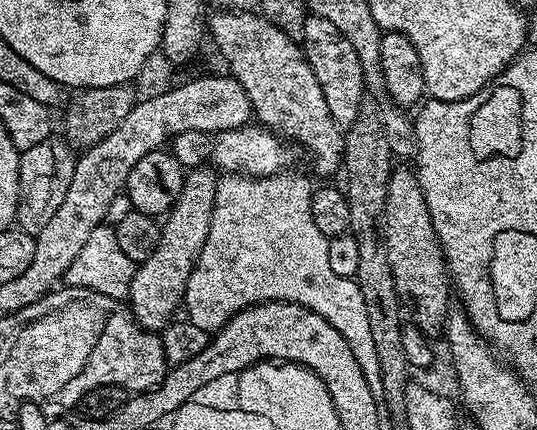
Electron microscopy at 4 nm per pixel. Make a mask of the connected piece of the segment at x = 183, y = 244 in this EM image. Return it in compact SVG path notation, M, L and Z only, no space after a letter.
M208 165L193 167L185 174L178 199L161 224L158 245L152 255L137 266L133 275L128 307L140 327L154 332L163 330L175 316L175 309L177 311L181 306L186 281L196 267L210 231L218 183L217 172Z

